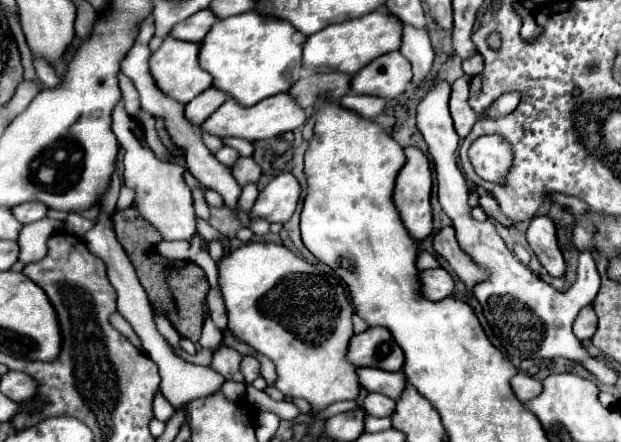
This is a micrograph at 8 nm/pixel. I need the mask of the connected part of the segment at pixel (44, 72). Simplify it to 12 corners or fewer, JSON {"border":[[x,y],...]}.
{"border":[[35,62],[35,70],[45,88],[55,88],[61,78],[45,62]]}

